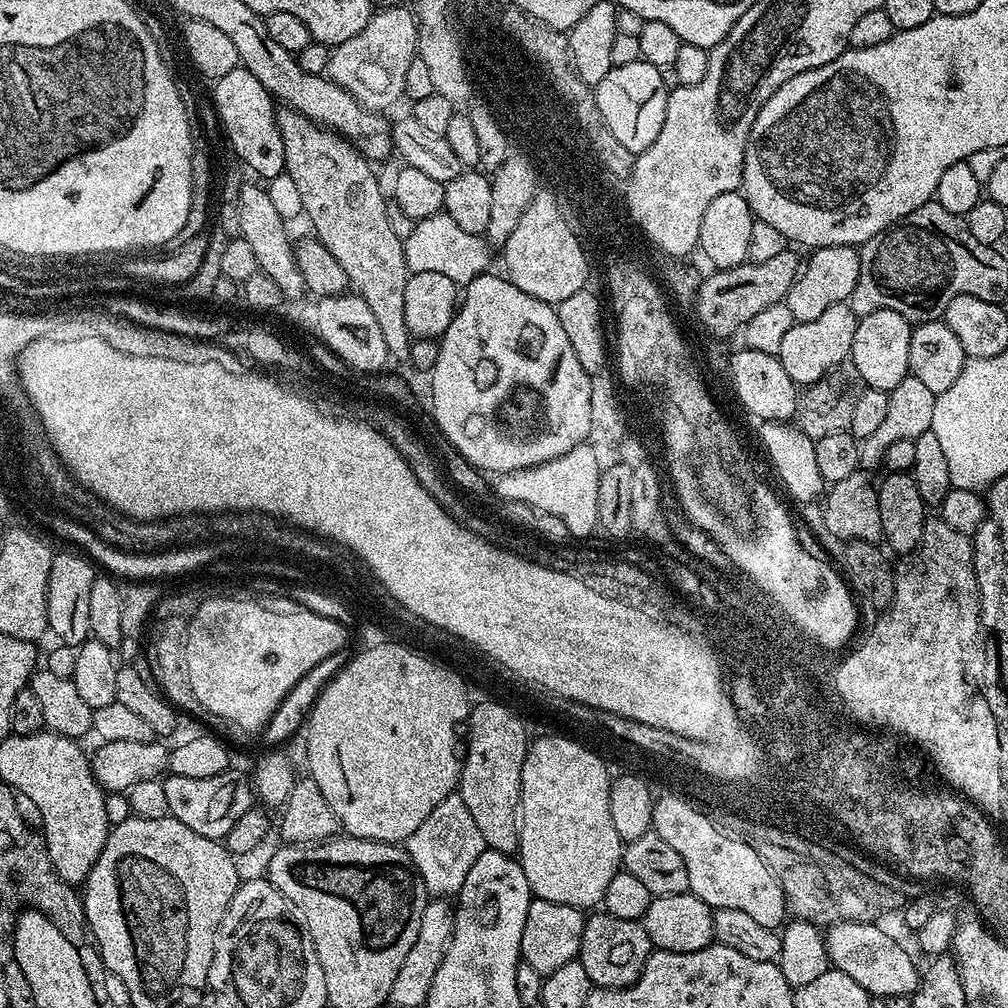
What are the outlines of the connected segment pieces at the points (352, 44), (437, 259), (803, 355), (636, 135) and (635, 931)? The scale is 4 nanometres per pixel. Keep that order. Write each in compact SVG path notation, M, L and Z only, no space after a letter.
M407 7L384 8L381 12L379 9L354 38L346 38L346 42L331 49L327 78L348 91L368 112L387 113L391 104L402 100L406 70L410 70L410 62L417 59L416 27L415 15Z
M443 210L416 222L413 232L403 241L409 273L434 271L446 274L457 286L466 286L474 277L489 271L489 245L481 237L466 234L466 230L462 230L462 226L458 226Z
M845 302L830 306L820 317L814 318L814 322L793 323L792 329L782 337L778 355L782 366L786 366L786 374L790 374L797 386L818 382L851 357L857 319L851 303Z
M638 59L630 62L630 66L612 67L606 78L602 78L602 82L594 88L598 110L610 134L614 134L622 146L635 154L646 150L646 146L658 138L658 130L662 130L662 122L666 118L669 90L663 85L660 71Z
M603 910L592 915L585 919L582 930L582 946L578 957L580 964L586 966L586 974L590 974L590 982L596 988L629 988L640 977L648 957L654 951L643 923L614 918Z

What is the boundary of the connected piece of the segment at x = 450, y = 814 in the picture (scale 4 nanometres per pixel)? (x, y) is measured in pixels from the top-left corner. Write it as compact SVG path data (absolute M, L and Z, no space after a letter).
M458 794L447 796L410 834L406 841L406 851L408 857L414 862L422 882L428 887L429 893L436 898L452 898L457 895L466 882L466 874L470 874L470 866L478 862L478 858L486 850L486 845L482 834L478 830L470 810L466 810L466 802Z

